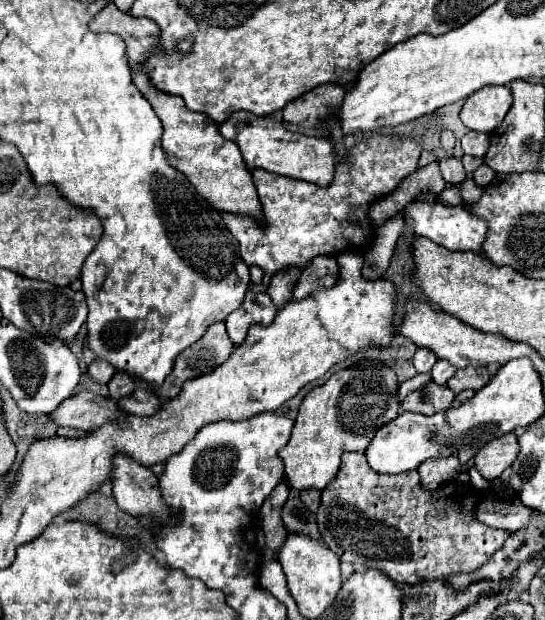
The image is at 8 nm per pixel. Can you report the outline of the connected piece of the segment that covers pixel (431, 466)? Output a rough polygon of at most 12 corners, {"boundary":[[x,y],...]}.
{"boundary":[[429,459],[419,467],[427,491],[453,481],[461,465],[451,459]]}

